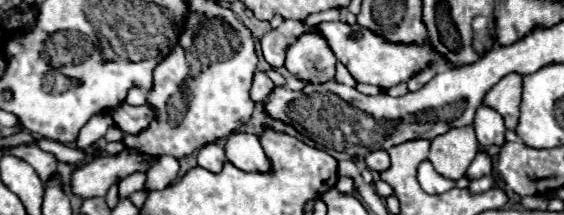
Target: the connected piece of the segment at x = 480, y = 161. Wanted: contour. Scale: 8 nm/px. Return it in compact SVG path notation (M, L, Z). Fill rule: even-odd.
M478 151L472 165L468 167L466 175L476 179L476 177L482 177L482 175L488 175L488 173L492 173L492 157L488 153L484 153L484 151Z

